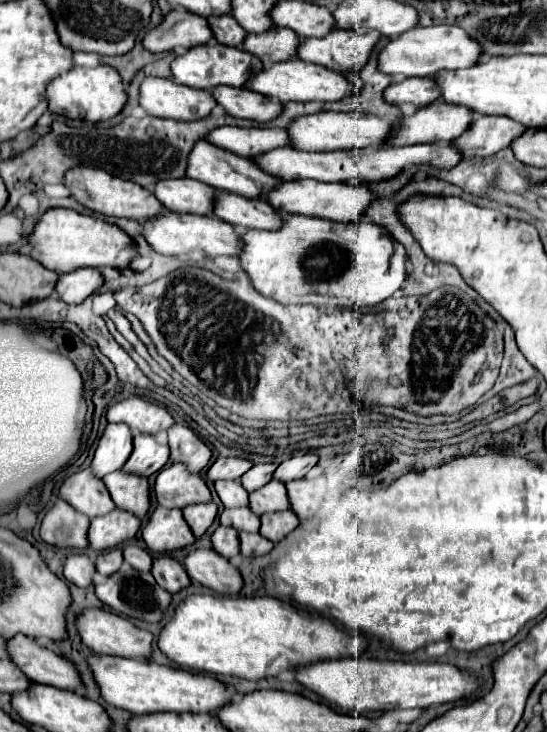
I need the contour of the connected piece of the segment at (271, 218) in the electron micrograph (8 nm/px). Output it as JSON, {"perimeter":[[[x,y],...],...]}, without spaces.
{"perimeter":[[[227,191],[215,193],[213,215],[243,229],[271,229],[279,227],[281,213],[261,199],[249,199]]]}

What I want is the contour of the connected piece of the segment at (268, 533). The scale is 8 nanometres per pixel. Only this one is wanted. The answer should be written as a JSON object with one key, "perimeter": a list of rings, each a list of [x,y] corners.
{"perimeter":[[[291,507],[283,509],[283,511],[275,511],[275,513],[265,513],[261,515],[261,529],[259,533],[263,537],[267,537],[269,541],[277,543],[281,541],[287,533],[291,533],[295,527],[299,525],[299,519],[295,517],[295,513],[291,511]]]}

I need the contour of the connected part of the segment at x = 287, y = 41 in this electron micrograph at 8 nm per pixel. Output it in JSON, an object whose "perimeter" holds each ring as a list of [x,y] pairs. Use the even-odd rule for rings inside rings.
{"perimeter":[[[273,27],[263,33],[249,33],[243,39],[241,49],[259,57],[261,63],[269,67],[271,63],[295,57],[295,43],[299,43],[299,39],[291,29]]]}

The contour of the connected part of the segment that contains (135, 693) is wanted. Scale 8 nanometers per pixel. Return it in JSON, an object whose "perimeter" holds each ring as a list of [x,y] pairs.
{"perimeter":[[[87,655],[93,679],[99,685],[103,699],[119,709],[125,709],[133,715],[141,713],[159,713],[159,711],[191,711],[191,713],[211,713],[219,703],[227,703],[231,693],[227,685],[205,675],[195,675],[183,669],[173,669],[165,665],[155,665],[145,659],[127,659],[111,655]]]}

